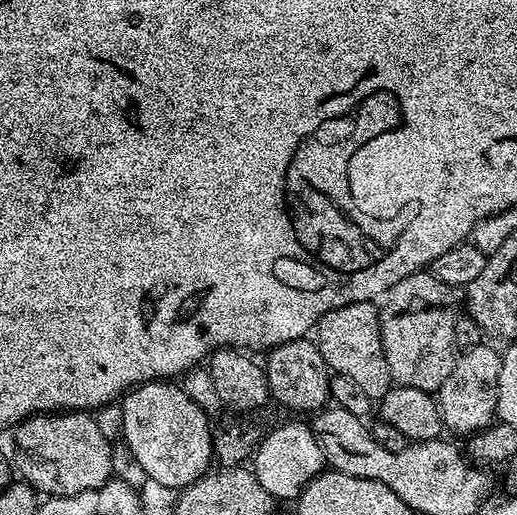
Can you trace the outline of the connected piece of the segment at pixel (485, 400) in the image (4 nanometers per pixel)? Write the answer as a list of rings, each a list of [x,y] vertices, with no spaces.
[[[485,344],[468,346],[456,358],[454,370],[435,393],[435,400],[441,410],[441,423],[448,432],[450,429],[453,433],[472,435],[494,424],[501,353]]]

